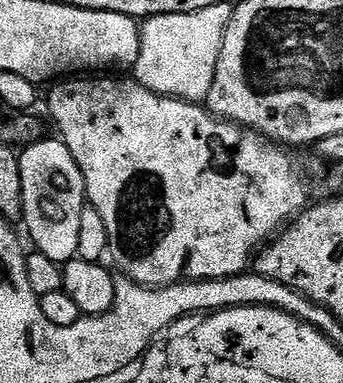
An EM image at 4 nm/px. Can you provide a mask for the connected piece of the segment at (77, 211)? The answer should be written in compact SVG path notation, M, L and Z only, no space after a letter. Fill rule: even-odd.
M42 138L26 145L19 152L21 162L21 190L23 191L23 218L27 224L27 232L31 235L34 251L45 254L45 258L53 258L58 264L68 264L79 255L77 237L81 231L81 210L85 207L87 187L83 185L83 175L69 150L58 138Z

